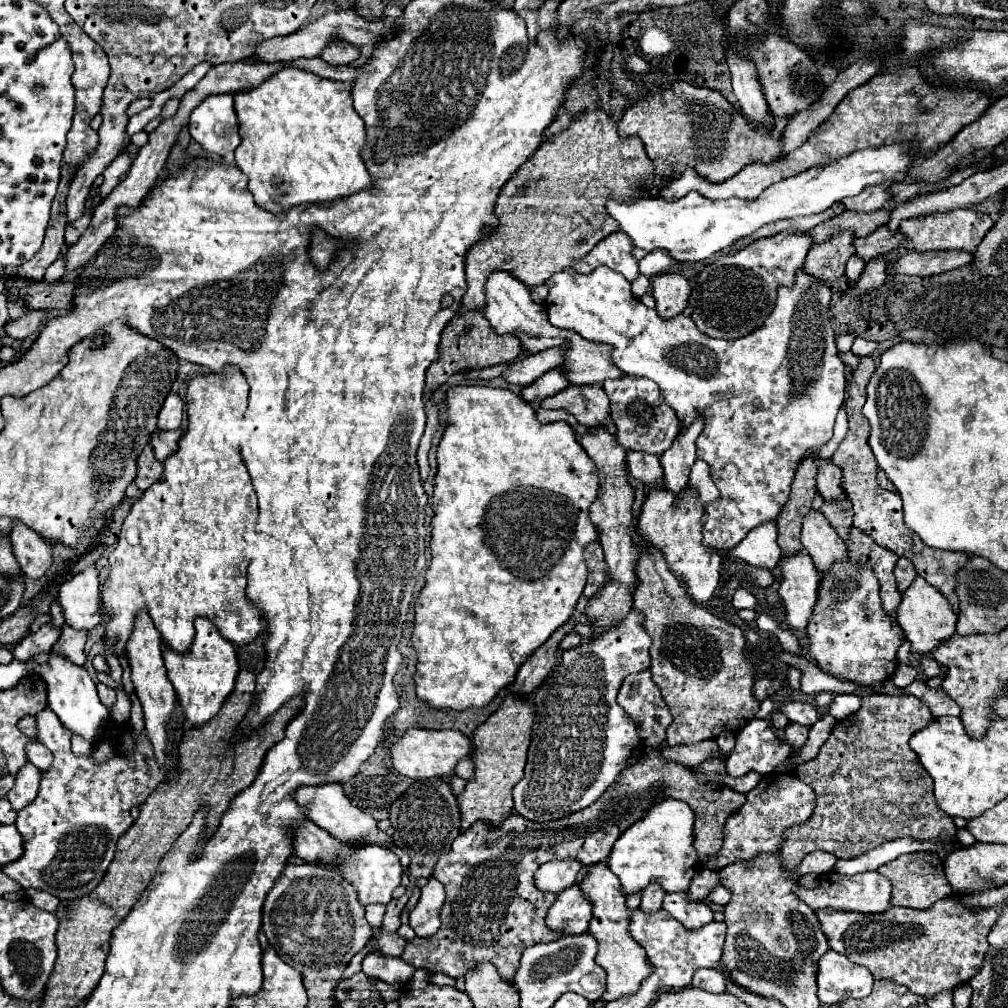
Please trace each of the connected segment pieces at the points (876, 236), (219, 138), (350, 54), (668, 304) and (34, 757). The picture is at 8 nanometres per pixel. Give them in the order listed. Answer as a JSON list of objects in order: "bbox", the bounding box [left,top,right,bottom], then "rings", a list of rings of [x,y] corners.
[{"bbox":[856,225,906,261],"rings":[[[882,225],[874,233],[856,239],[856,255],[862,257],[864,261],[870,261],[870,259],[874,259],[878,255],[890,253],[892,249],[896,249],[904,241],[906,241],[906,237],[900,231],[892,233],[886,225]]]},{"bbox":[188,95,240,155],"rings":[[[210,95],[200,103],[188,123],[190,135],[208,153],[226,155],[240,145],[238,117],[234,111],[232,95]]]},{"bbox":[320,39,360,65],"rings":[[[336,39],[336,41],[330,41],[326,45],[326,49],[322,51],[320,57],[330,65],[348,65],[360,57],[360,49]]]},{"bbox":[652,271,690,319],"rings":[[[674,271],[656,275],[652,281],[652,295],[656,299],[656,311],[660,317],[670,319],[684,311],[690,297],[690,283]]]},{"bbox":[26,741,52,771],"rings":[[[30,741],[26,745],[26,755],[28,755],[28,761],[34,763],[40,771],[46,771],[50,767],[50,761],[52,761],[52,753],[42,745],[42,743],[36,743],[36,741]]]}]

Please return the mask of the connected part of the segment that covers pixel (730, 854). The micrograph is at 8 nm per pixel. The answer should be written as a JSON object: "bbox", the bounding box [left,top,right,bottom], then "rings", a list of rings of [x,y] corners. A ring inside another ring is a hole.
{"bbox":[706,773,816,869],"rings":[[[770,773],[762,777],[762,781],[746,793],[746,797],[746,805],[728,817],[724,825],[724,845],[720,853],[706,863],[708,869],[722,869],[738,859],[752,859],[762,851],[778,853],[784,829],[806,821],[816,805],[814,791],[806,783],[798,781],[794,773]]]}

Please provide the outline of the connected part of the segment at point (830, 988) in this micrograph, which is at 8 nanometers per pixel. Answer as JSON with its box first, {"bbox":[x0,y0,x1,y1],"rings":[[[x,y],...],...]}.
{"bbox":[818,951,872,1005],"rings":[[[826,951],[818,961],[818,999],[826,1005],[836,1005],[846,999],[860,999],[870,995],[872,973],[848,961],[836,951]]]}

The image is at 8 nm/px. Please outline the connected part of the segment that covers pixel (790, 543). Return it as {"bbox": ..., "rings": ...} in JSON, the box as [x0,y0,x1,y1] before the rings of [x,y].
{"bbox":[778,459,818,555],"rings":[[[804,459],[796,471],[796,477],[792,481],[792,491],[788,503],[782,507],[782,513],[778,515],[778,545],[782,549],[782,555],[794,555],[802,549],[800,543],[800,525],[802,517],[812,509],[812,499],[816,495],[814,485],[814,465],[818,459]]]}

